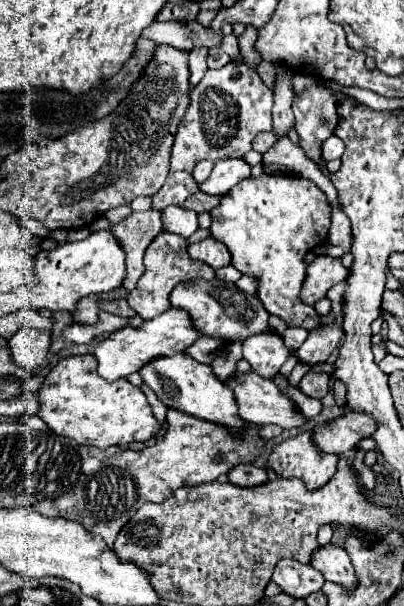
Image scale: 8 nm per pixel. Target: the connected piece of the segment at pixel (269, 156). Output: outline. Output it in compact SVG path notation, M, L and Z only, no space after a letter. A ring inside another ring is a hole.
M279 138L279 140L263 154L263 162L283 164L283 166L291 168L293 172L297 172L297 174L301 174L301 176L313 180L313 182L325 192L325 196L327 196L327 200L329 200L331 204L339 204L339 200L337 200L337 190L335 190L335 186L331 184L331 180L325 178L325 176L317 170L317 166L315 166L311 160L305 158L303 150L301 150L297 144L293 144L289 138Z

